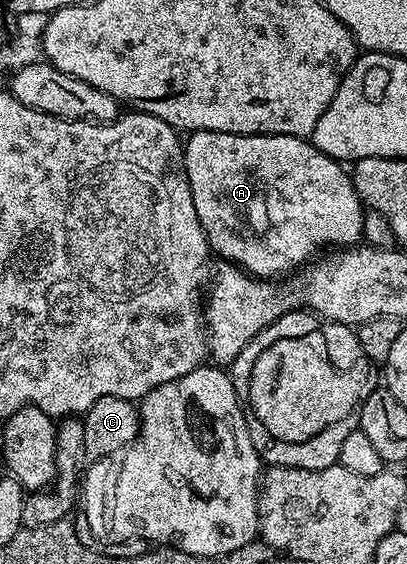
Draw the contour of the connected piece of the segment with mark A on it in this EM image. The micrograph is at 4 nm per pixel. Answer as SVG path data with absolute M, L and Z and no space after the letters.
M193 131L187 136L183 149L186 177L190 181L190 193L194 197L194 213L198 213L198 221L204 232L208 234L209 248L215 254L217 251L221 255L219 257L221 260L236 264L249 275L255 275L256 278L265 281L272 281L277 277L303 268L313 256L325 249L347 249L361 242L366 211L354 189L351 174L345 168L344 171L340 168L343 167L341 160L332 159L326 153L322 153L307 138L299 139L293 135L235 135L234 133L218 133L217 131Z

